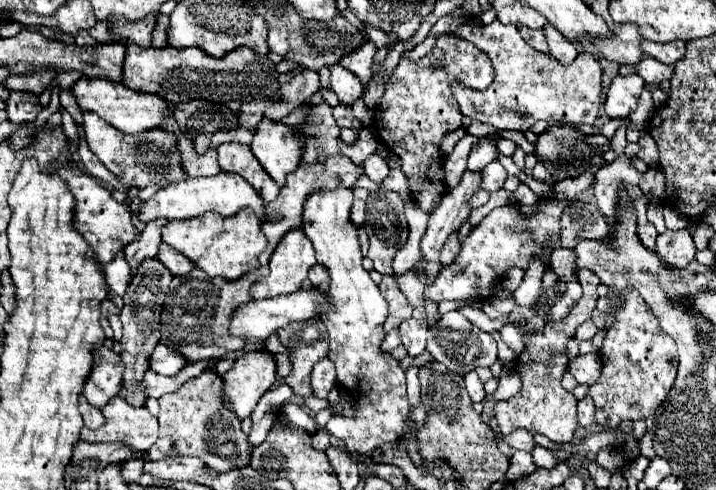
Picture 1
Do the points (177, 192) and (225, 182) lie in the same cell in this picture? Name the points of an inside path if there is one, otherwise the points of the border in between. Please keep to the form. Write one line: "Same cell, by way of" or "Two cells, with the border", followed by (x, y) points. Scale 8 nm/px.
Same cell, by way of (201, 185)

